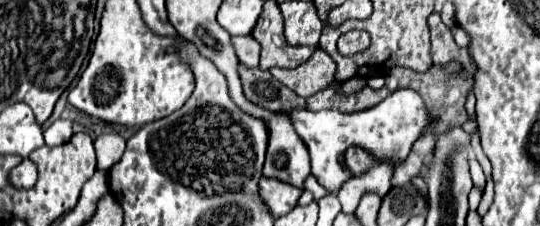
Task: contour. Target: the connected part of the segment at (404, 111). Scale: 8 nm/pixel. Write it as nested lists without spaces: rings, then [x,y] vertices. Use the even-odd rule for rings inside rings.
[[[397,89],[387,99],[383,99],[379,105],[359,111],[359,113],[339,113],[339,111],[309,111],[309,109],[295,109],[295,111],[279,111],[281,115],[287,115],[297,131],[297,135],[303,139],[311,153],[311,167],[317,181],[337,193],[341,183],[345,183],[351,177],[349,169],[343,169],[339,163],[339,155],[347,151],[349,145],[359,145],[371,151],[379,159],[395,159],[403,161],[411,145],[419,139],[423,127],[427,125],[427,111],[421,101],[421,97],[411,89]]]

